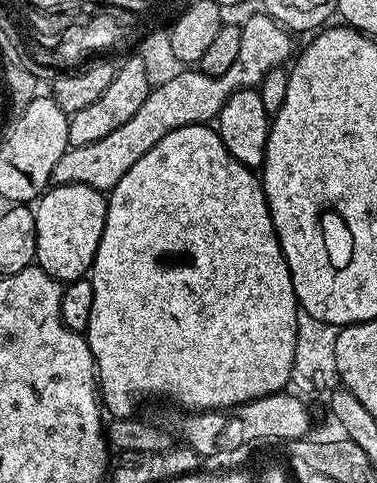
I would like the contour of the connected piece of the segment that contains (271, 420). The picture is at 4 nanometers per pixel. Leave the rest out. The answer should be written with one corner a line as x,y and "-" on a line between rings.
289,391
273,392
271,396
256,398
247,404
239,404
233,409
234,421
226,428
227,413
222,410
206,410
201,414
194,414
190,420
190,429
186,436
191,445
202,450
210,450
215,447
217,440
222,440
228,435
234,442
259,442
258,440
300,440
307,435
310,428
310,412
306,404
298,396
289,396

